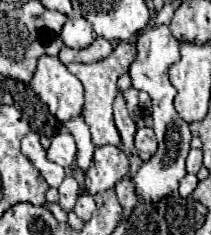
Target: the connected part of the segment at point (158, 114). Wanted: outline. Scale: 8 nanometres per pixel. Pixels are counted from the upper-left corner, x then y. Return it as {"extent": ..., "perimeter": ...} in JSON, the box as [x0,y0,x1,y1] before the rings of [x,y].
{"extent":[128,24,190,202],"perimeter":[[[162,24],[162,26],[156,26],[154,30],[142,32],[136,40],[136,50],[138,50],[138,54],[136,54],[136,60],[132,62],[128,74],[130,74],[132,86],[136,90],[148,92],[152,98],[152,118],[154,118],[152,128],[158,138],[158,150],[148,162],[142,164],[142,168],[134,176],[134,182],[136,182],[138,200],[152,202],[152,200],[160,200],[160,198],[176,192],[180,178],[186,176],[184,160],[190,150],[190,130],[188,130],[188,122],[184,122],[180,118],[180,114],[176,114],[176,108],[172,104],[174,96],[176,96],[176,88],[168,80],[168,66],[172,66],[180,60],[180,42],[172,36],[170,28],[166,24]]]}

